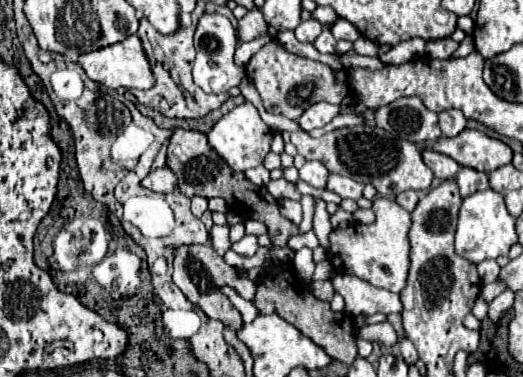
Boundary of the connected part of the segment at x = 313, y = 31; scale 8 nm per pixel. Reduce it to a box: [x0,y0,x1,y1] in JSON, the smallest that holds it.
[295,20,323,42]

